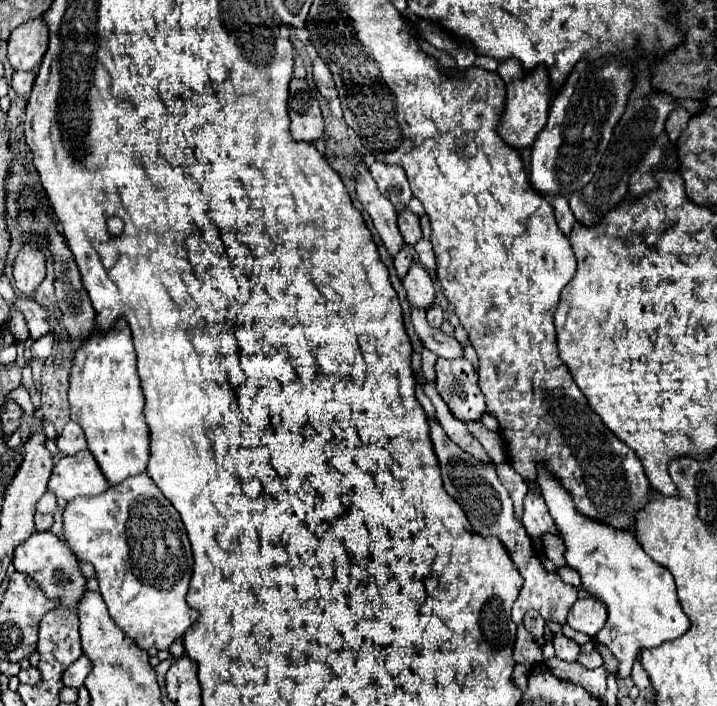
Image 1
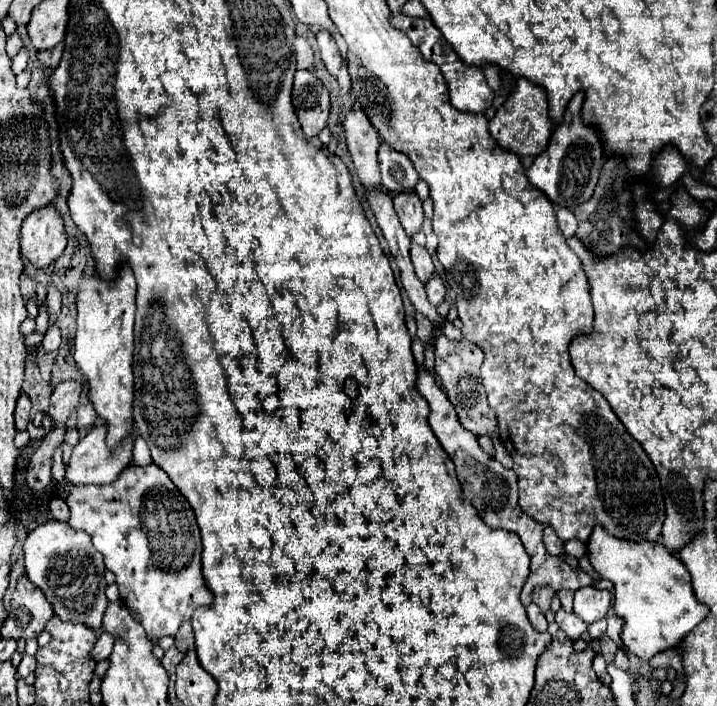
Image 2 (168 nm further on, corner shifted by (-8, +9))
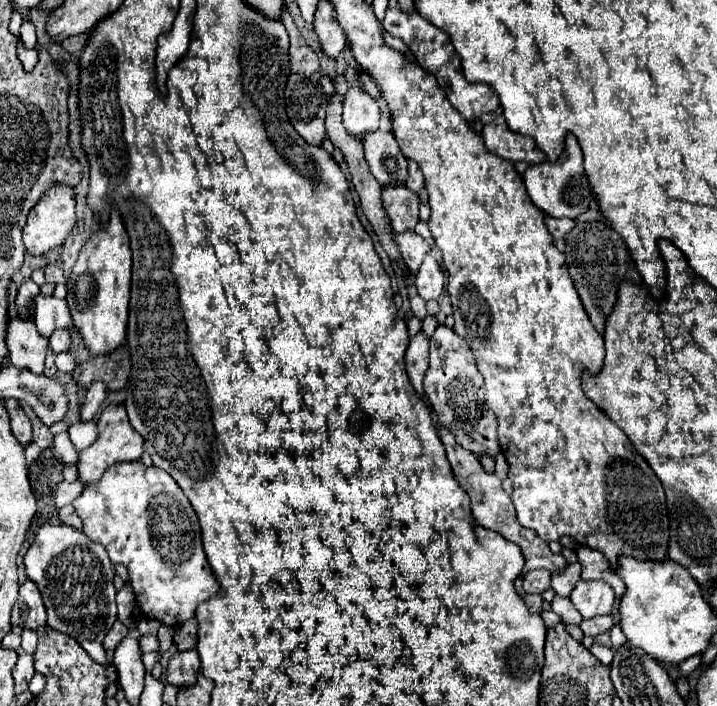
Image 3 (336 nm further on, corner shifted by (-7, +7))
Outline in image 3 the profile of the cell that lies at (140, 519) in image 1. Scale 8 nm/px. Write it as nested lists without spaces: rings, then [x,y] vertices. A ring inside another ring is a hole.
[[[139,460],[111,466],[103,478],[87,486],[79,498],[73,500],[77,516],[83,520],[83,532],[89,540],[101,542],[113,562],[113,566],[123,564],[129,570],[133,594],[145,616],[151,616],[165,626],[183,624],[193,618],[195,608],[213,598],[219,592],[219,582],[215,580],[211,566],[205,558],[201,544],[201,528],[191,508],[187,496],[177,486],[177,482],[155,466],[147,468]]]

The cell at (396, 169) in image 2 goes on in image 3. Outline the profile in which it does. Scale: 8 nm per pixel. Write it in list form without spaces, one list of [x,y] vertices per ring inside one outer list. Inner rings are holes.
[[[375,130],[363,136],[365,160],[383,186],[403,186],[407,180],[407,158],[401,154],[389,130]]]

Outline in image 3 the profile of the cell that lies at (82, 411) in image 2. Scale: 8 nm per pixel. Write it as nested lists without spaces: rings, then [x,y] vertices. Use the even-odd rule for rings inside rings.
[[[93,382],[91,388],[87,390],[85,402],[81,406],[81,420],[93,420],[99,414],[103,400],[105,400],[105,384]]]

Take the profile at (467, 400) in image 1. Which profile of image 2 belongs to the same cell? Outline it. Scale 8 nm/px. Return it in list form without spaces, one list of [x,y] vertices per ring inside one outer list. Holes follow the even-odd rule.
[[[442,334],[438,336],[434,370],[440,376],[442,390],[446,392],[448,400],[456,406],[458,420],[468,432],[472,432],[474,436],[490,436],[492,438],[496,434],[498,420],[496,420],[494,410],[490,410],[490,406],[486,402],[486,392],[484,392],[482,378],[480,378],[480,366],[482,366],[482,350],[478,346],[474,346],[474,342],[448,340]]]

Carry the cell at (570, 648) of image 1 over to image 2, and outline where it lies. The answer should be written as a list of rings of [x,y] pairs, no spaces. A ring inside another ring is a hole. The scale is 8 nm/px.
[[[560,608],[556,612],[556,624],[560,626],[560,630],[564,630],[574,640],[580,638],[580,634],[586,632],[586,628],[588,628],[588,624],[582,618],[578,618],[574,612],[566,612],[564,608]]]

